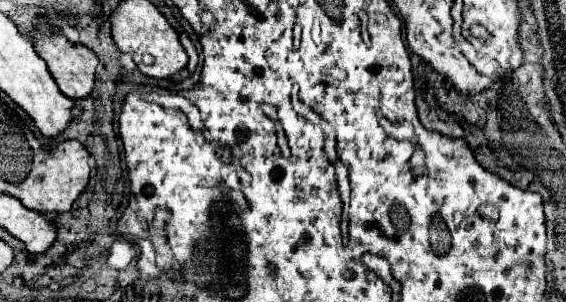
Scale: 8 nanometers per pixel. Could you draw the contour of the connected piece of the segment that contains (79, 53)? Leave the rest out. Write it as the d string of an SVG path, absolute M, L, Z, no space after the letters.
M62 31L56 33L34 33L34 49L36 53L48 63L48 69L54 77L54 81L58 83L60 91L70 97L70 99L84 99L90 97L90 93L94 91L94 81L96 81L96 65L98 65L98 57L94 55L94 51L90 51L88 47L74 45L72 41L68 41Z

